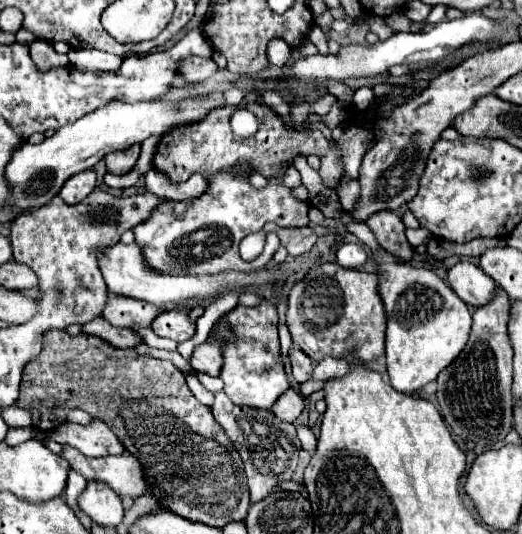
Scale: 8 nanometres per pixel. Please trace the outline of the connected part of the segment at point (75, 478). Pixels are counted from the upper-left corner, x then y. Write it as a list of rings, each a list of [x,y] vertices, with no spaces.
[[[71,469],[71,475],[67,477],[67,489],[65,489],[65,499],[67,499],[69,507],[79,509],[77,507],[77,497],[85,489],[85,485],[87,485],[87,479],[83,479],[83,475],[79,475],[77,471]]]

